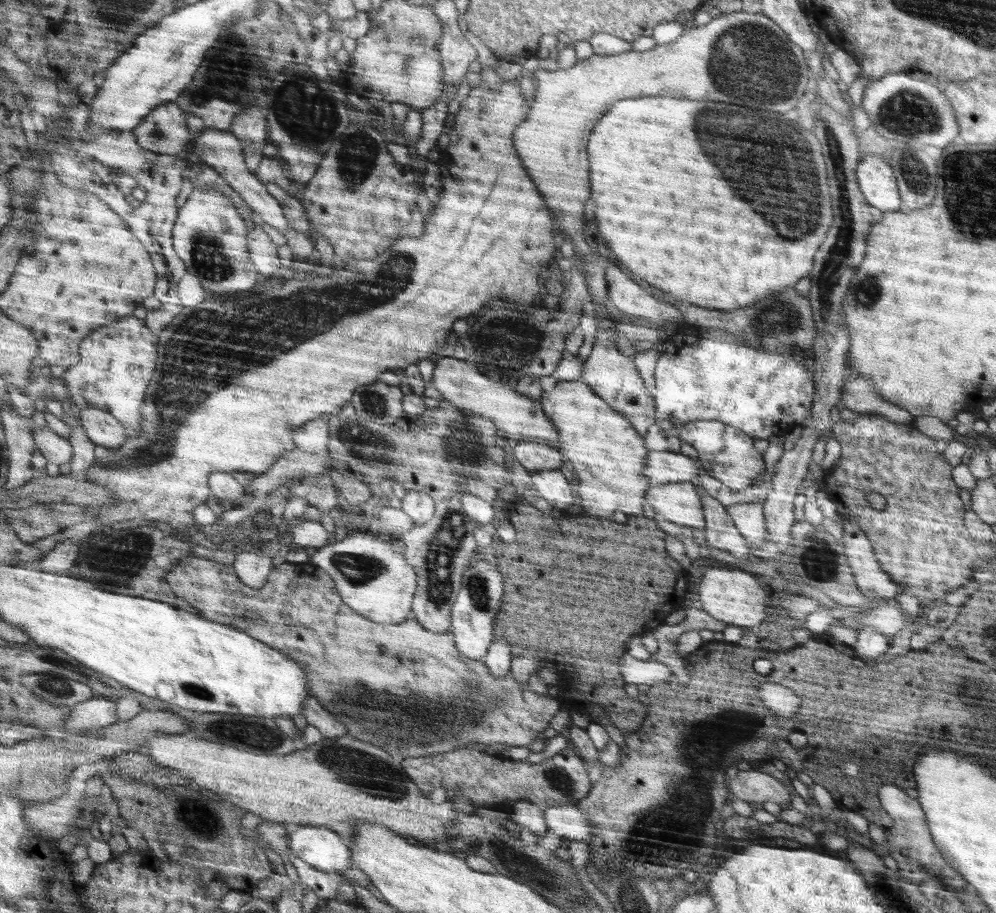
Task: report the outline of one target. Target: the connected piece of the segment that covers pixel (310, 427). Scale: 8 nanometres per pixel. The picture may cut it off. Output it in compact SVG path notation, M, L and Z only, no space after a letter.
M324 417L308 420L302 426L298 426L298 430L292 432L295 447L318 454L328 454L328 438L330 431Z

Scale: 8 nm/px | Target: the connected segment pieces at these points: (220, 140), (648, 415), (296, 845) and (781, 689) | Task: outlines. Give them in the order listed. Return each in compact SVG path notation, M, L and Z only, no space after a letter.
M205 128L201 136L195 141L194 154L200 156L202 161L207 162L211 167L214 167L244 197L245 204L249 208L252 208L256 214L259 214L263 222L274 226L286 238L286 246L292 250L293 256L296 259L303 260L304 258L306 260L315 247L314 236L308 235L306 237L304 233L293 230L290 227L290 224L286 221L286 217L284 217L284 213L282 213L280 202L268 193L266 184L262 183L245 165L244 145L240 138L236 136L236 133L232 130L222 131Z
M597 319L602 321L601 328L596 333L591 354L582 364L581 378L584 384L588 384L600 398L604 399L604 402L625 414L632 422L632 426L638 427L641 435L646 435L648 427L654 426L657 416L653 395L646 388L635 365L632 364L632 359L620 354L618 348L614 346L614 339L618 333L612 320Z
M291 826L288 838L288 848L314 868L335 873L352 867L352 852L345 838L328 827Z
M762 678L760 699L766 707L770 707L774 713L784 718L796 715L796 711L802 706L799 692L794 692L794 690L766 678Z

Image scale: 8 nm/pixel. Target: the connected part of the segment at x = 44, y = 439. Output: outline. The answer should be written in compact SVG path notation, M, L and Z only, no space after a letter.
M49 424L43 428L33 426L33 430L38 449L48 457L50 462L57 465L72 462L74 446L70 439L58 434Z

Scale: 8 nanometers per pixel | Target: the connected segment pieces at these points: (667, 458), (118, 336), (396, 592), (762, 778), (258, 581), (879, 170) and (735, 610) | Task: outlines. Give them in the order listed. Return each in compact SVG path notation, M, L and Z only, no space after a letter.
M652 451L647 457L646 477L650 479L652 486L660 486L672 482L690 481L700 476L702 465L700 461L694 461L680 452Z
M134 315L94 331L84 339L82 362L63 373L70 395L84 396L90 406L111 412L134 434L142 433L146 392L157 371L158 344L160 336L148 328L146 320Z
M354 533L340 542L330 541L312 556L311 561L331 575L344 602L372 622L398 624L412 616L411 608L418 589L416 574L388 542L370 533Z
M756 769L740 771L736 778L728 780L730 793L746 802L775 802L776 804L790 801L790 789L770 774Z
M254 552L240 553L234 566L246 585L254 589L262 589L267 584L269 574L275 567L268 556Z
M868 155L861 159L857 168L857 182L870 206L881 211L894 212L900 208L898 180L891 165L880 155Z
M712 566L710 570L706 570L699 582L697 594L700 595L702 608L727 625L733 624L738 629L745 626L752 628L758 627L764 620L764 608L766 608L766 594L762 592L760 584L754 580L754 576L750 572L744 572L738 568L720 568L720 566Z

